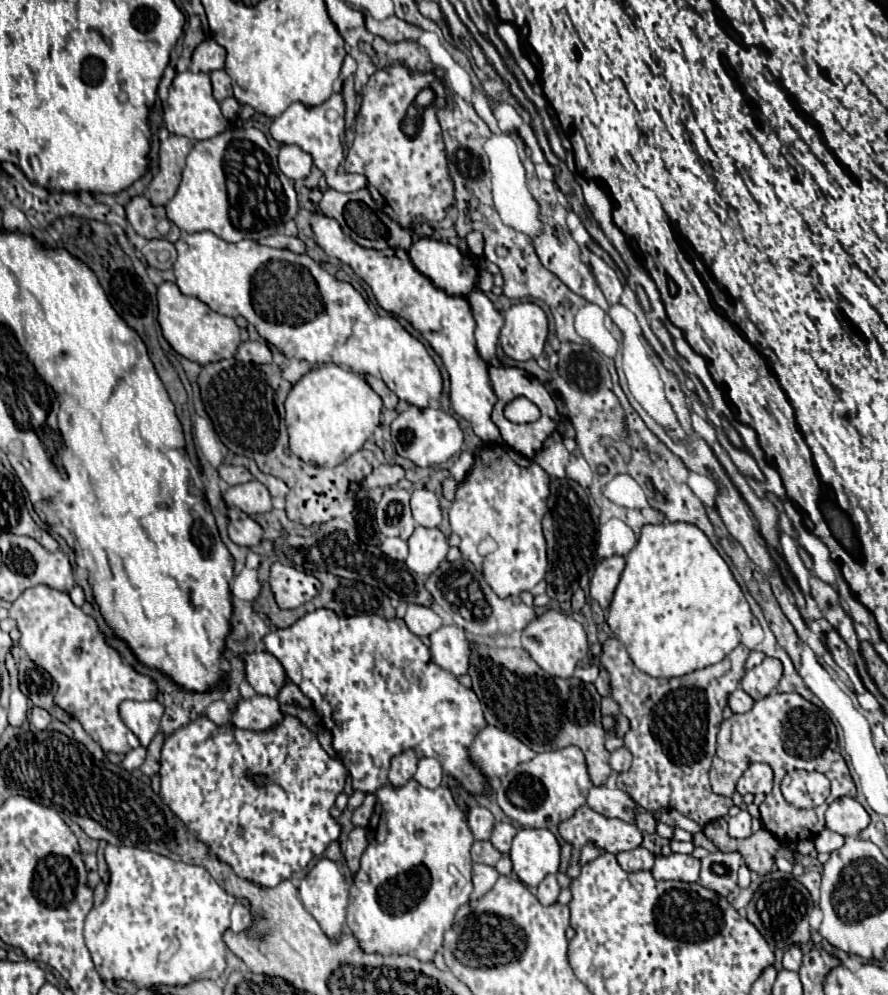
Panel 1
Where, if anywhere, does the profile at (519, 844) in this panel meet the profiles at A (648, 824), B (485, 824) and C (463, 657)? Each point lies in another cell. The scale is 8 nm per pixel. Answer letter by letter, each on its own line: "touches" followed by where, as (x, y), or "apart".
A: apart
B: apart
C: apart

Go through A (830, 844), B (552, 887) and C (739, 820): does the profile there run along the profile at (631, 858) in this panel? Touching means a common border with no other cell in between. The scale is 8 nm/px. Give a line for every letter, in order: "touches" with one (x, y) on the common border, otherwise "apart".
A: apart
B: apart
C: apart

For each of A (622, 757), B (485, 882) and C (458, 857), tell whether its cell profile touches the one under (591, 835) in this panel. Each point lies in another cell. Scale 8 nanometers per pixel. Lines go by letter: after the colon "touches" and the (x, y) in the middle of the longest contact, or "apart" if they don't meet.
A: apart
B: apart
C: apart

